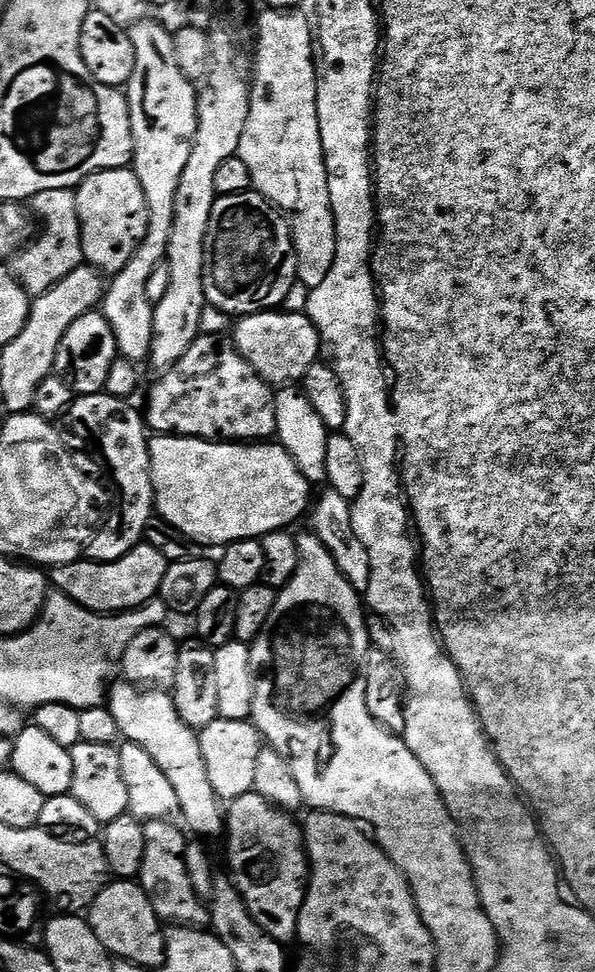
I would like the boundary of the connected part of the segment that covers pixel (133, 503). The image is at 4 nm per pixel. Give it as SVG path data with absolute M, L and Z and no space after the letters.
M99 392L93 396L76 396L66 413L72 432L84 444L93 444L104 455L112 480L120 487L120 513L105 523L101 533L90 542L87 559L110 563L130 554L145 539L148 522L154 516L156 491L152 488L149 429L145 417L127 399Z

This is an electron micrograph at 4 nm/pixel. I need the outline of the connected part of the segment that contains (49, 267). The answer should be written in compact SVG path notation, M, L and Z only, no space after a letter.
M73 189L46 190L32 197L30 204L37 217L45 216L48 221L42 224L32 243L16 253L14 275L27 290L29 297L35 298L46 290L50 290L58 282L62 282L62 278L69 276L74 269L81 267L85 263L85 258L80 241L80 219L76 209L76 193Z

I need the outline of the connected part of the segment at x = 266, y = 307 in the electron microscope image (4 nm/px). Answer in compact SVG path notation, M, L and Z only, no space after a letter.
M249 190L242 194L230 194L229 196L217 196L214 202L214 210L212 211L212 223L214 231L210 236L210 243L206 249L206 279L204 282L204 299L209 305L212 304L220 312L229 312L232 318L243 318L246 316L253 316L256 312L271 312L279 309L280 304L292 292L292 287L297 287L298 277L296 271L300 265L300 260L296 256L296 247L292 241L292 226L289 217L281 212L276 205L270 203L268 199L261 196L255 190Z

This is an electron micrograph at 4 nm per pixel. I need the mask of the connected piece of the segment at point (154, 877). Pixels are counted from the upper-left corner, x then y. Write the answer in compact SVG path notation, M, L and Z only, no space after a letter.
M166 819L149 820L144 824L146 854L138 883L150 898L161 921L172 926L204 926L209 923L210 908L196 893L194 882L190 880L190 870L184 857L190 840L179 823L176 823L177 825L172 823L176 822Z

